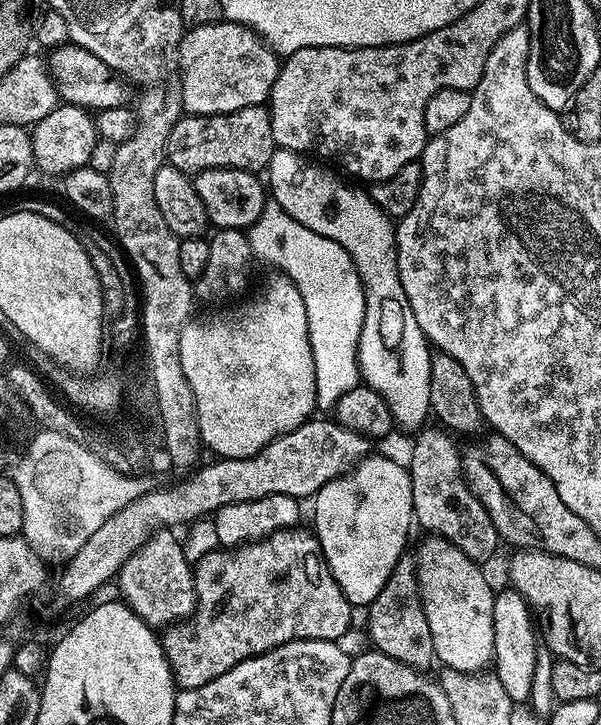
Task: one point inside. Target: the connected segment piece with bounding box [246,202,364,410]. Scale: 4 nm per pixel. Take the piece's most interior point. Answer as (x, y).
(321, 271)

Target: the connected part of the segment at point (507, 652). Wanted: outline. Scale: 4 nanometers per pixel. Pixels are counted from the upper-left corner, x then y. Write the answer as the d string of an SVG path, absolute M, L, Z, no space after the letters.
M508 586L505 592L497 591L493 598L493 622L494 622L494 674L498 682L502 682L502 690L510 694L513 705L520 706L531 698L531 687L533 685L535 656L538 649L538 628L534 623L534 613L527 602L518 594L516 589Z

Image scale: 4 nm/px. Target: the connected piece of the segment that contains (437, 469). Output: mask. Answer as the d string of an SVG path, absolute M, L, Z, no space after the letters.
M424 426L415 433L412 457L406 467L412 479L412 514L417 525L433 537L448 540L458 550L477 562L485 562L502 544L498 530L482 502L472 492L464 474L462 452L456 449L457 441L443 427Z

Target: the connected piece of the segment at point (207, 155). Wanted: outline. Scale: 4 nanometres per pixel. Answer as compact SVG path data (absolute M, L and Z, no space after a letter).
M264 104L246 106L242 110L234 110L230 114L217 116L181 115L168 135L167 163L173 164L180 172L195 174L215 168L237 168L247 172L259 173L267 169L270 158L276 153L274 130L270 126L271 111Z

